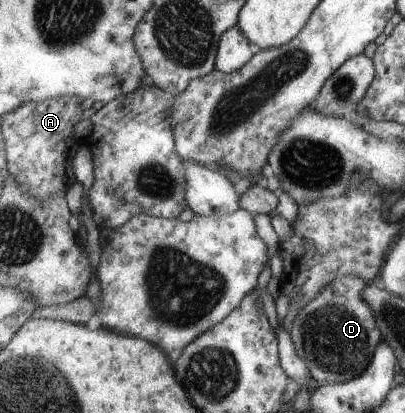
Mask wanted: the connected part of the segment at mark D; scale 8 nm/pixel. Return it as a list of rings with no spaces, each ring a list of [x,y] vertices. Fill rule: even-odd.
[[[346,275],[327,285],[294,320],[290,336],[296,352],[309,368],[314,381],[323,385],[344,383],[360,376],[377,351],[383,332],[372,305],[365,299],[368,283],[359,276]]]

